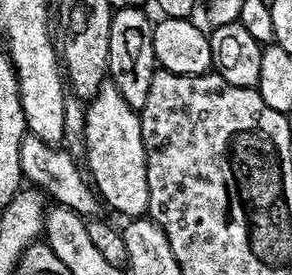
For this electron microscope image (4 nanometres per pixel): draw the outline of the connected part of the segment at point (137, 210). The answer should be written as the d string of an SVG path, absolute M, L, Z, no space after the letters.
M106 84L94 98L88 99L85 111L84 165L100 201L126 219L140 218L148 211L147 160L143 148L141 115L123 100L117 87Z

